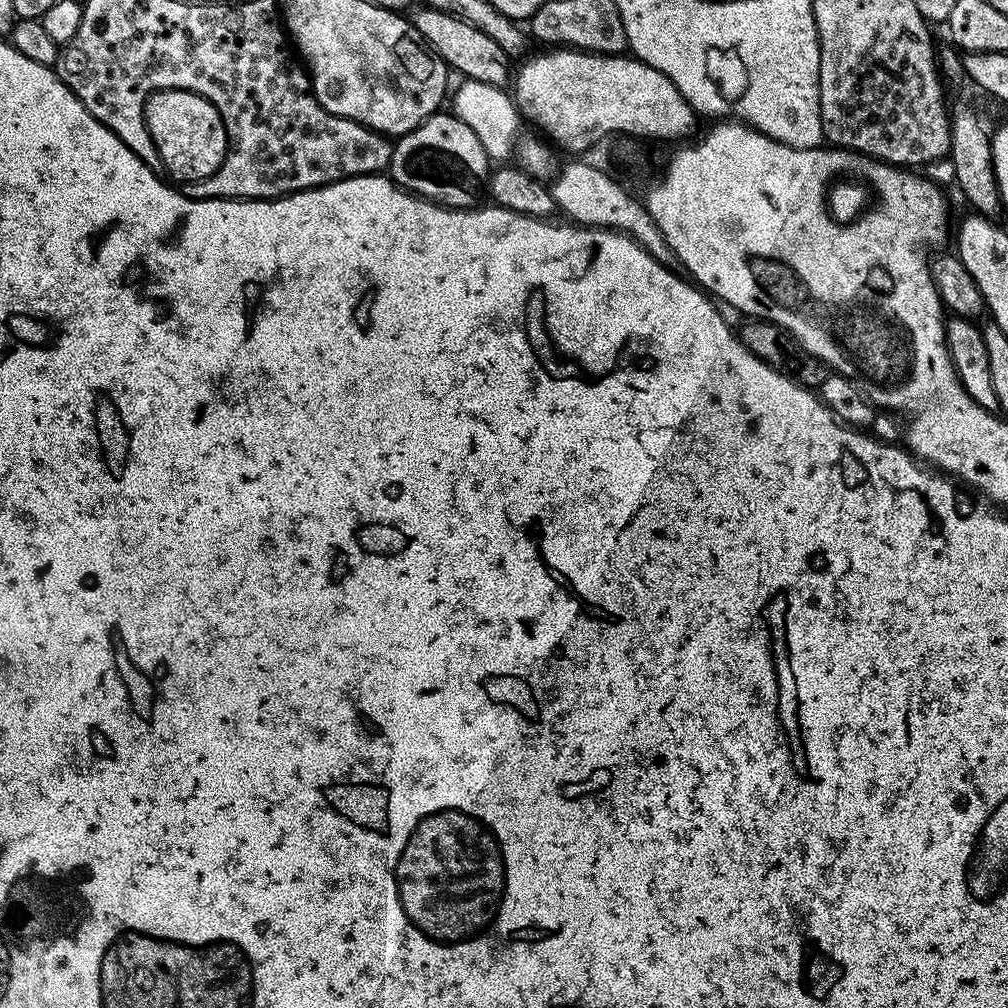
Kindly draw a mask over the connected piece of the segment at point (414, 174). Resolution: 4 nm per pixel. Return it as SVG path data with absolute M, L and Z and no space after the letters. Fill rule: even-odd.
M451 111L434 113L392 145L391 179L405 192L411 192L440 204L443 208L475 208L486 192L490 175L490 161L478 134L466 126Z

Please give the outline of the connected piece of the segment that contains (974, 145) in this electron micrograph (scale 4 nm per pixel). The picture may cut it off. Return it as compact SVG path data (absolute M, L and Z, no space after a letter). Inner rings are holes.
M941 47L938 52L938 68L943 79L949 85L960 88L956 92L956 101L950 104L950 146L947 159L952 160L952 172L956 175L956 184L964 195L964 200L969 204L973 213L996 218L1000 211L1005 211L1006 206L1000 197L996 171L992 161L992 138L989 129L984 129L976 108L968 99L971 98L973 89L969 87L970 80L966 75L966 64L961 53L955 47ZM960 59L962 59L960 61ZM964 87L968 88L964 88ZM972 91L972 92L971 92Z

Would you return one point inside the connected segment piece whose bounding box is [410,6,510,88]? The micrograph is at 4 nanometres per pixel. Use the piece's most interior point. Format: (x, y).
(466, 50)

